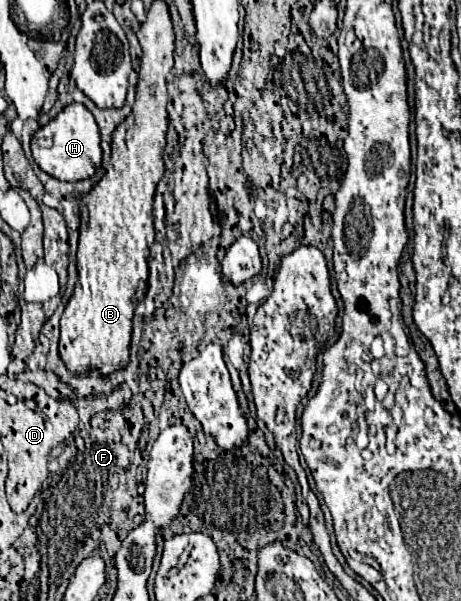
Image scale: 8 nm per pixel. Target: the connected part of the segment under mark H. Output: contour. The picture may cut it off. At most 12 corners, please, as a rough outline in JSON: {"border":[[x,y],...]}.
{"border":[[66,105],[32,135],[32,157],[60,181],[102,163],[94,115]]}

